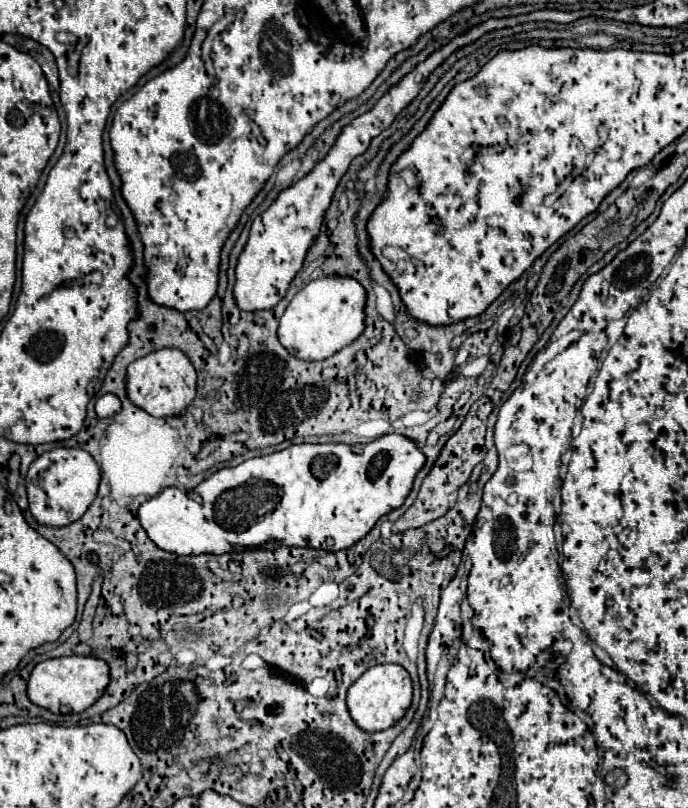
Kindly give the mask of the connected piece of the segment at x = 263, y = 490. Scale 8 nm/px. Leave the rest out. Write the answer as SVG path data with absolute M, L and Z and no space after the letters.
M384 434L374 442L364 444L360 454L352 452L350 444L292 444L280 452L250 458L234 468L222 468L194 490L166 488L140 506L138 518L158 548L180 556L226 554L244 548L274 550L276 546L338 552L354 546L372 530L380 516L404 504L412 490L412 482L424 464L424 452L420 452L414 440L408 440L402 434Z

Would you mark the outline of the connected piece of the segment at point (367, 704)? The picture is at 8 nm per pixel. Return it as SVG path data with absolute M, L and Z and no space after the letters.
M378 664L368 668L348 690L348 710L354 722L366 732L380 732L394 726L412 702L412 680L400 664Z

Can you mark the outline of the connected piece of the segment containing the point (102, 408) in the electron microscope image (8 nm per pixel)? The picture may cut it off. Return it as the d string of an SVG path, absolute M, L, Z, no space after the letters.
M104 394L96 402L96 414L102 418L108 418L108 416L120 412L120 408L122 408L122 404L120 404L120 398L116 394Z

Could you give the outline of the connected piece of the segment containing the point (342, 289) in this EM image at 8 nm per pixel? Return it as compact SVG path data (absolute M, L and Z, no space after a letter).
M324 276L308 282L288 304L278 338L284 348L294 350L302 360L324 360L352 344L364 332L366 290L352 276Z

